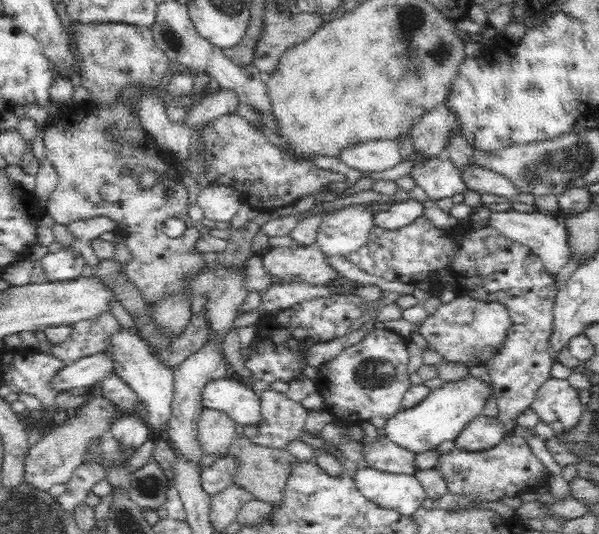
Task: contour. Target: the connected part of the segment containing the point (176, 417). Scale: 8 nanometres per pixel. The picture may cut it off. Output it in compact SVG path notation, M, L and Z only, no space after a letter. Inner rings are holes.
M214 342L209 344L204 343L204 346L199 352L191 354L185 362L173 371L173 394L171 397L171 410L167 420L167 429L165 435L171 437L171 441L179 447L179 451L183 455L187 455L189 459L193 459L199 468L201 468L202 450L199 448L199 441L197 440L197 419L203 410L201 402L201 389L209 381L227 378L227 368L230 365L222 354L219 346Z

